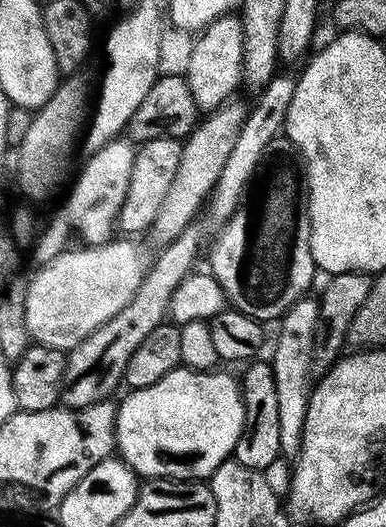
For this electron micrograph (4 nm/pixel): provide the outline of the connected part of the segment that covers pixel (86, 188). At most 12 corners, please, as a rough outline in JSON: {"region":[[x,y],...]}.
{"region":[[135,142],[89,154],[64,209],[87,246],[115,236]]}

